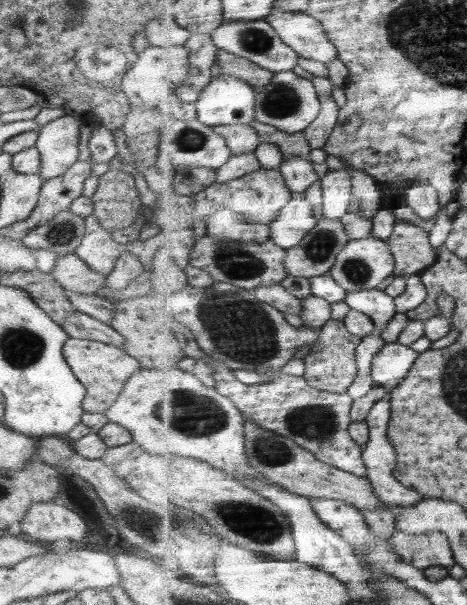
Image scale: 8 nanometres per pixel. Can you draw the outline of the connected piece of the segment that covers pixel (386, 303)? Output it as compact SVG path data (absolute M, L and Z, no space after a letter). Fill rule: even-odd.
M360 290L350 291L345 302L354 310L366 313L374 319L375 327L388 327L388 322L396 318L397 304L396 298L390 296L385 290Z

